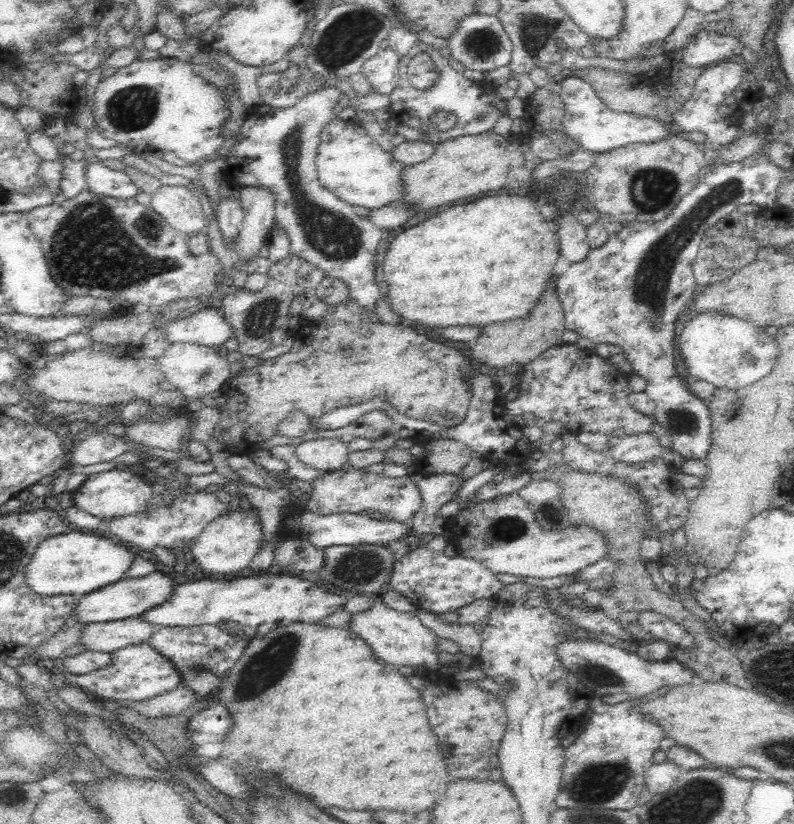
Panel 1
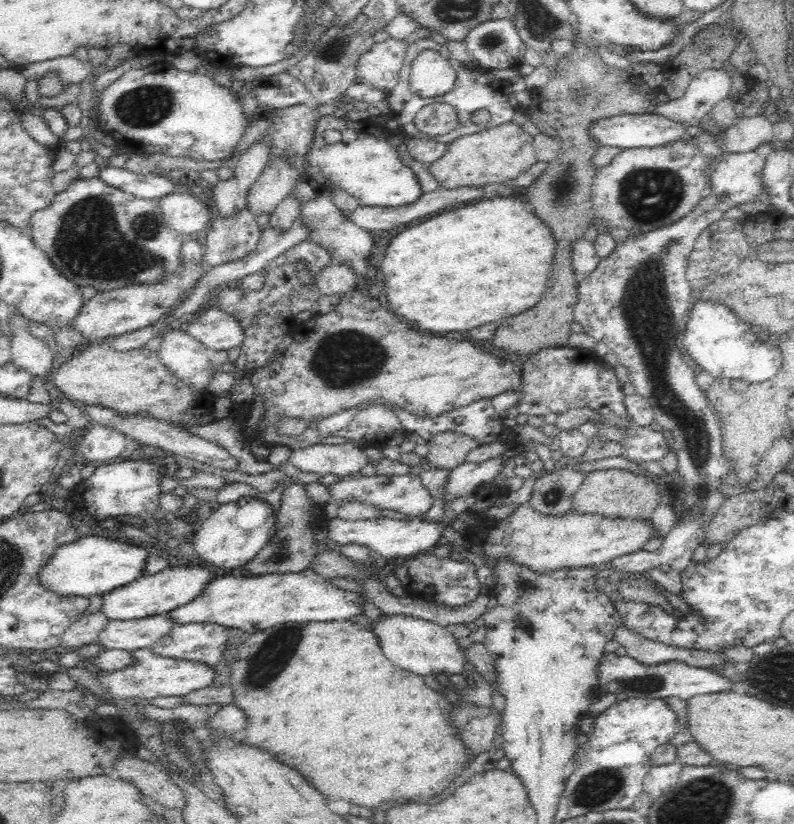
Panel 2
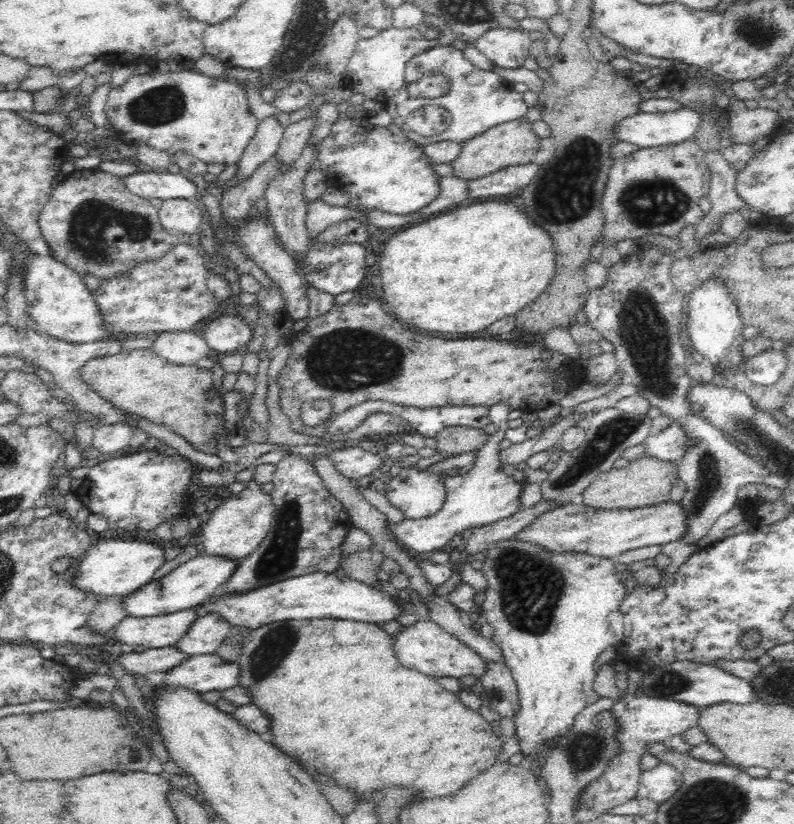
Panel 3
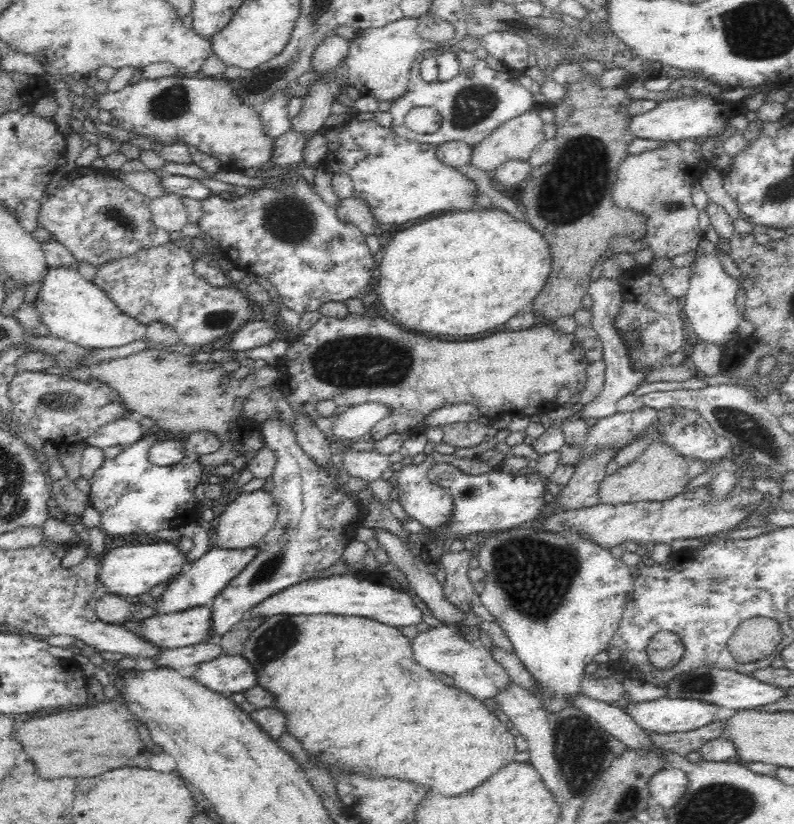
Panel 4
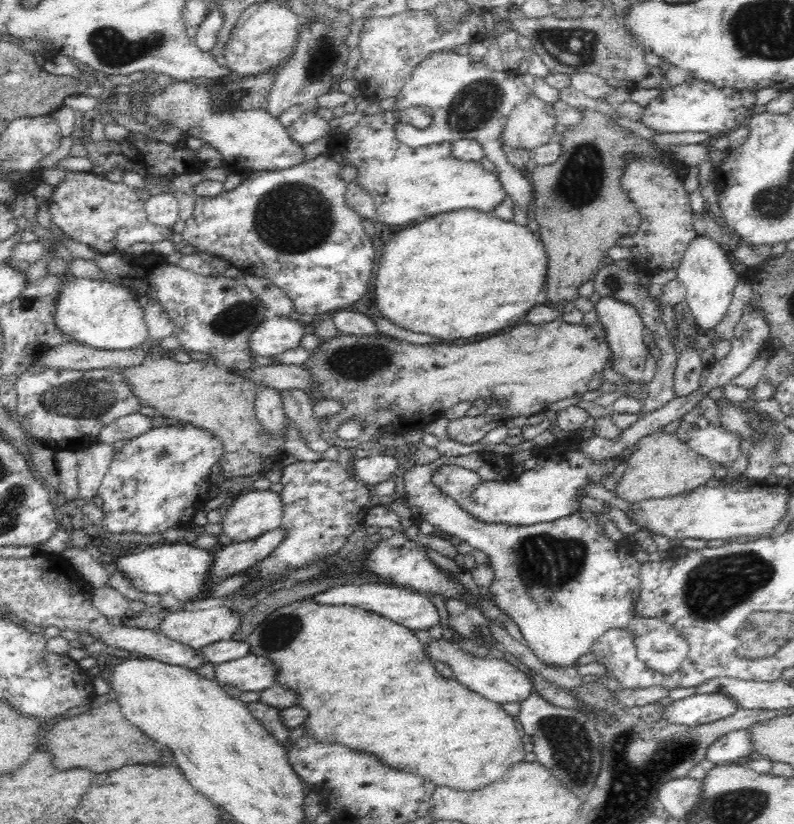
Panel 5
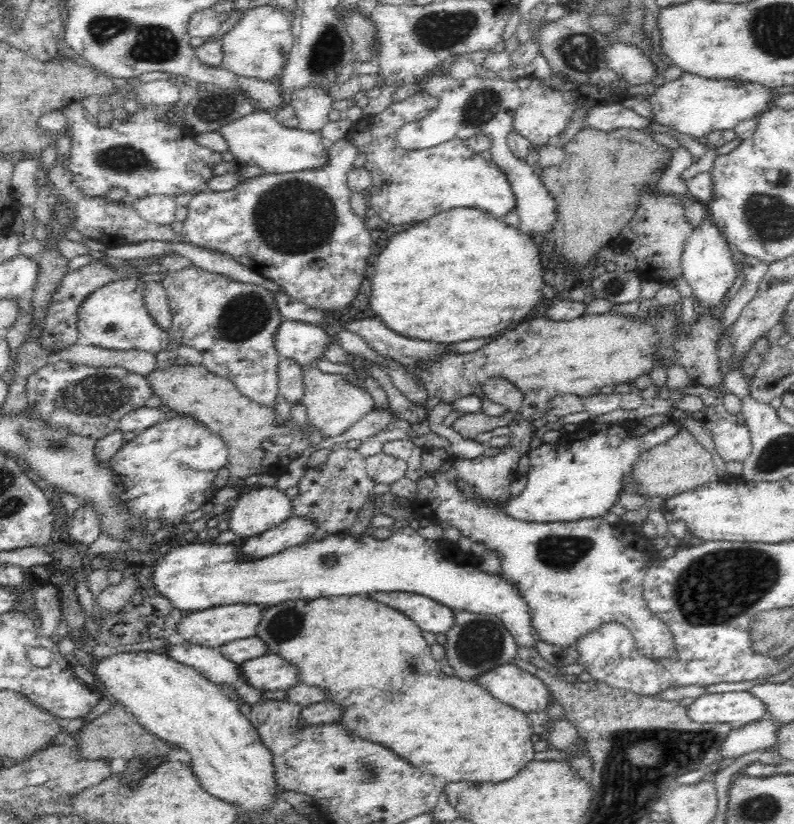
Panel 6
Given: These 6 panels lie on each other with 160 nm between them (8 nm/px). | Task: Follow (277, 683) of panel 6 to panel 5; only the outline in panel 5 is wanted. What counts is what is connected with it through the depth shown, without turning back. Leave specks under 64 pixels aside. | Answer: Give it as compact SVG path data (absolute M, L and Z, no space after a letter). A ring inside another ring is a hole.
M246 656L215 666L216 684L236 686L241 692L261 691L275 684L276 665L263 656Z

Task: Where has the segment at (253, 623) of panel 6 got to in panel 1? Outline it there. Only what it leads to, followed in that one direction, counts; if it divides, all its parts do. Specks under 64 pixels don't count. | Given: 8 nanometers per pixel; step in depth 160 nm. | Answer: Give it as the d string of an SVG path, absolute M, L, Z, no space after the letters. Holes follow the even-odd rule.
M141 617L95 622L85 626L79 648L85 646L86 651L110 653L120 648L146 643L157 629L154 624L144 622Z

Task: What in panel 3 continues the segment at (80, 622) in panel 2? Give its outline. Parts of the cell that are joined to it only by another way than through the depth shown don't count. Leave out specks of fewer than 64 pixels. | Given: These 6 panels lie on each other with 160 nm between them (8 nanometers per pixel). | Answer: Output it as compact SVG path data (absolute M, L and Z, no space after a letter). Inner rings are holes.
M103 598L88 614L86 625L98 635L110 635L117 624L127 616L122 598Z

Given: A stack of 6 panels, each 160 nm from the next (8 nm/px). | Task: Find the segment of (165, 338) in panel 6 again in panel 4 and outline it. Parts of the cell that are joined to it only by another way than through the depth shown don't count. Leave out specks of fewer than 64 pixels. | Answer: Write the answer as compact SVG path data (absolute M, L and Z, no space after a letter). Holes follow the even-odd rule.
M48 267L41 281L35 309L54 337L89 349L116 348L145 338L147 326L124 314L103 289L86 280L76 268Z

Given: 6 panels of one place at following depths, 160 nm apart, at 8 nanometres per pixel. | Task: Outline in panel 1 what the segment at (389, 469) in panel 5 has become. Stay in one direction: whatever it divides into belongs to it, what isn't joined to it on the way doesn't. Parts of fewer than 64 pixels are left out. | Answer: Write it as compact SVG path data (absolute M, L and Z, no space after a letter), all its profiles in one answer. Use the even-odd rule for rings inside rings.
M316 439L294 446L294 454L300 462L322 473L342 468L350 451L347 443L336 439Z

